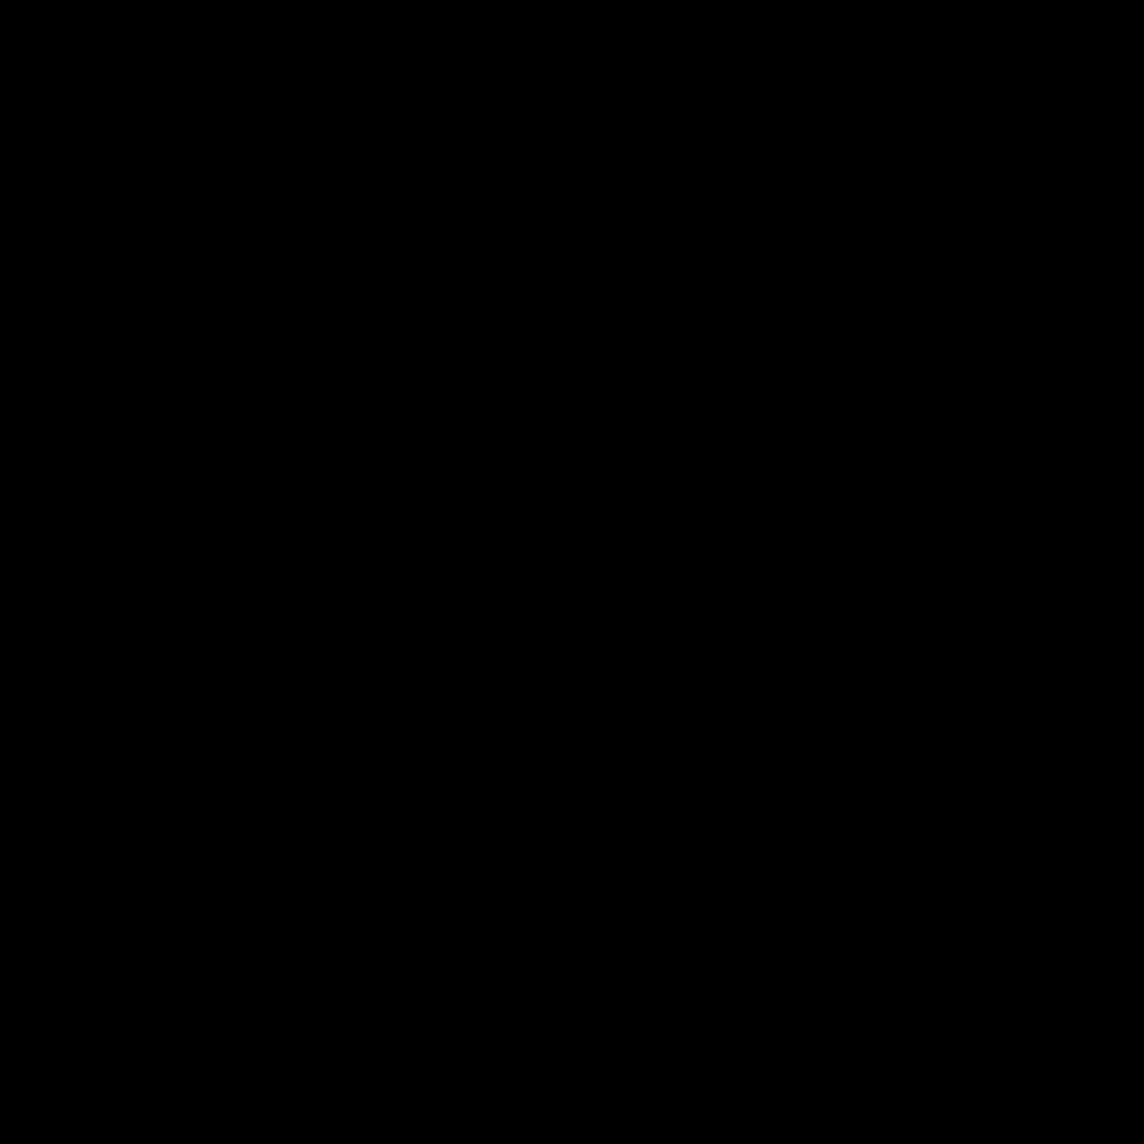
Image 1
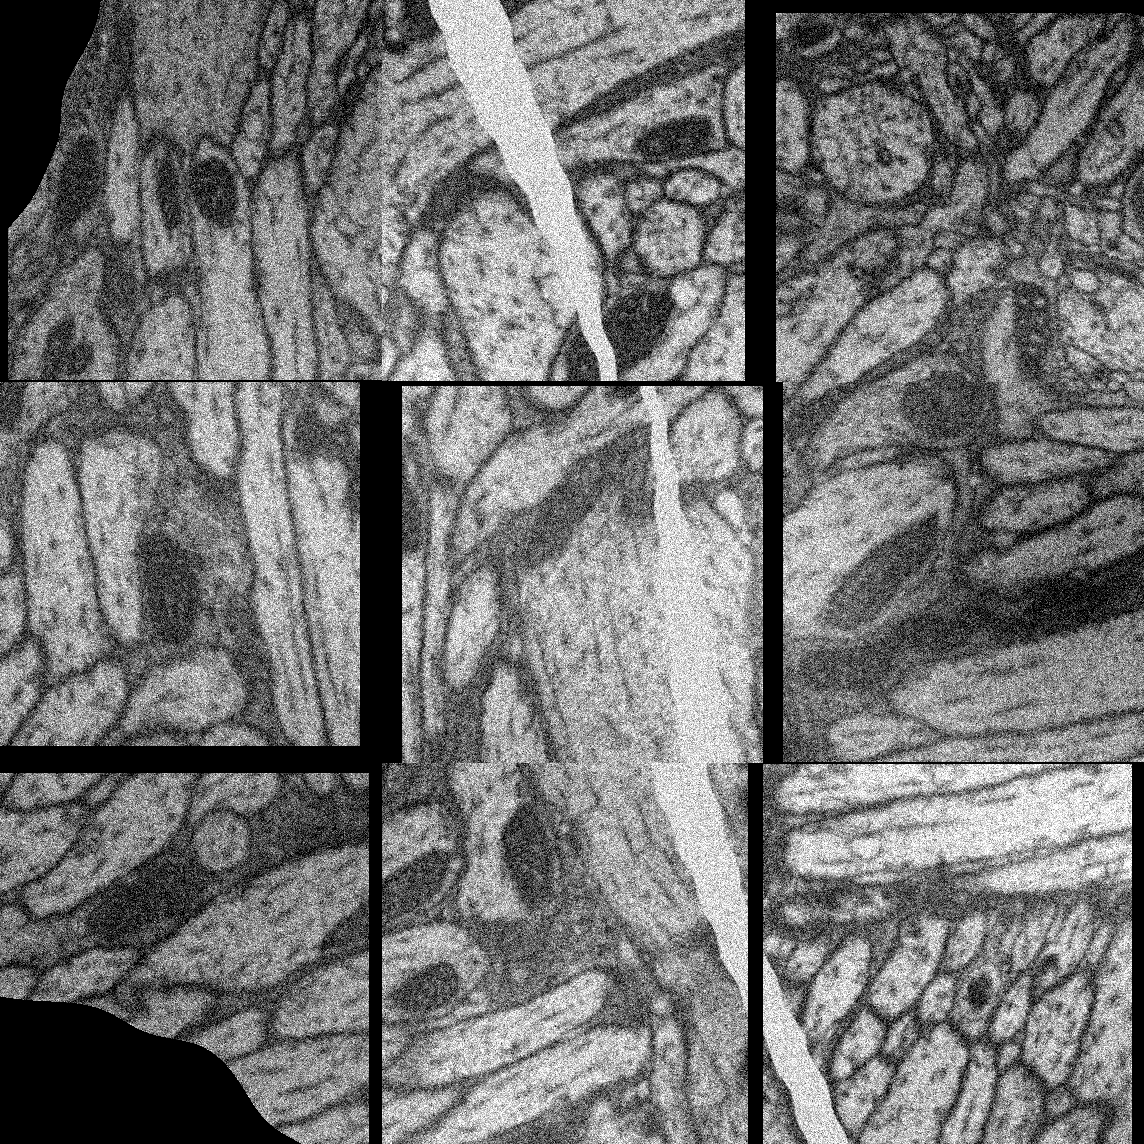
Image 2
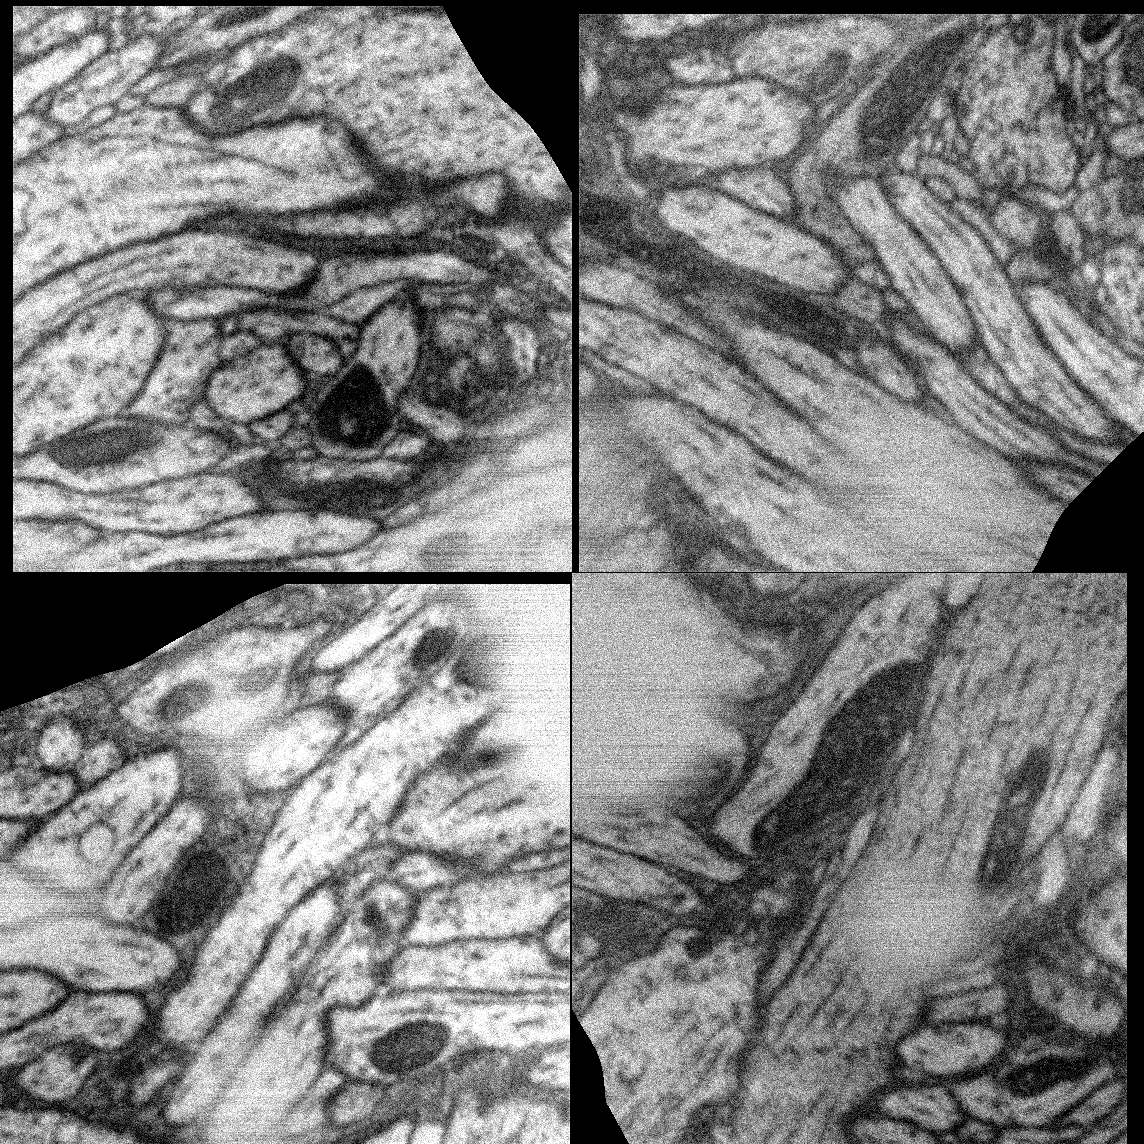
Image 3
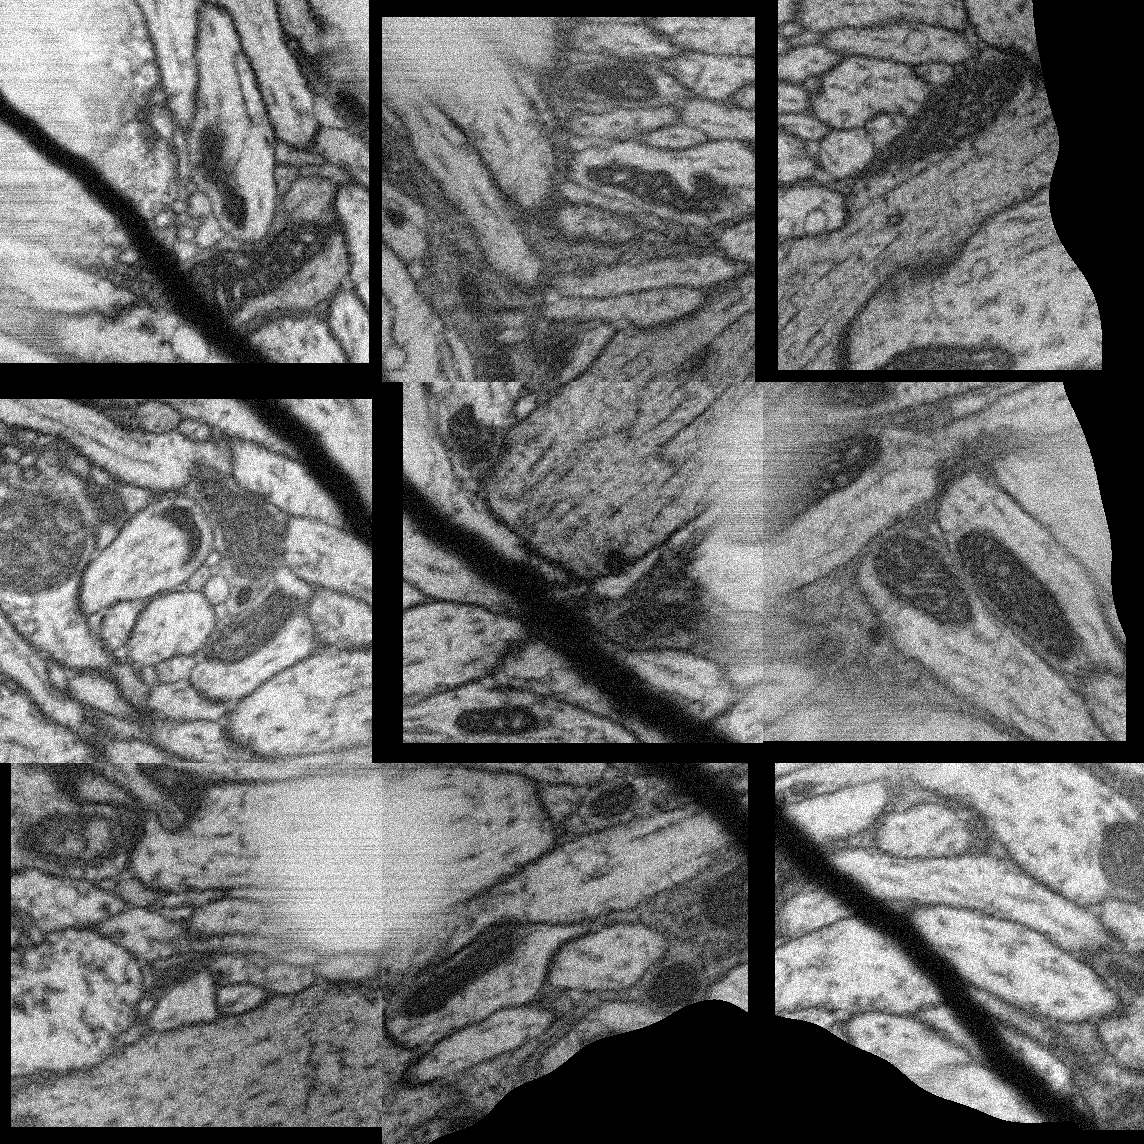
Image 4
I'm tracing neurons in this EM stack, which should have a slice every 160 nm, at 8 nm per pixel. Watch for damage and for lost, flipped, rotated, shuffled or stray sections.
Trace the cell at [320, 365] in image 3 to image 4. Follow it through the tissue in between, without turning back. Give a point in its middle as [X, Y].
[119, 621]

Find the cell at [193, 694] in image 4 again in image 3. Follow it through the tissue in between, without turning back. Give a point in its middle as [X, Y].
[270, 325]

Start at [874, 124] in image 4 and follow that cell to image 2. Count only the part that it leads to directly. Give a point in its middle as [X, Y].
[854, 1100]

